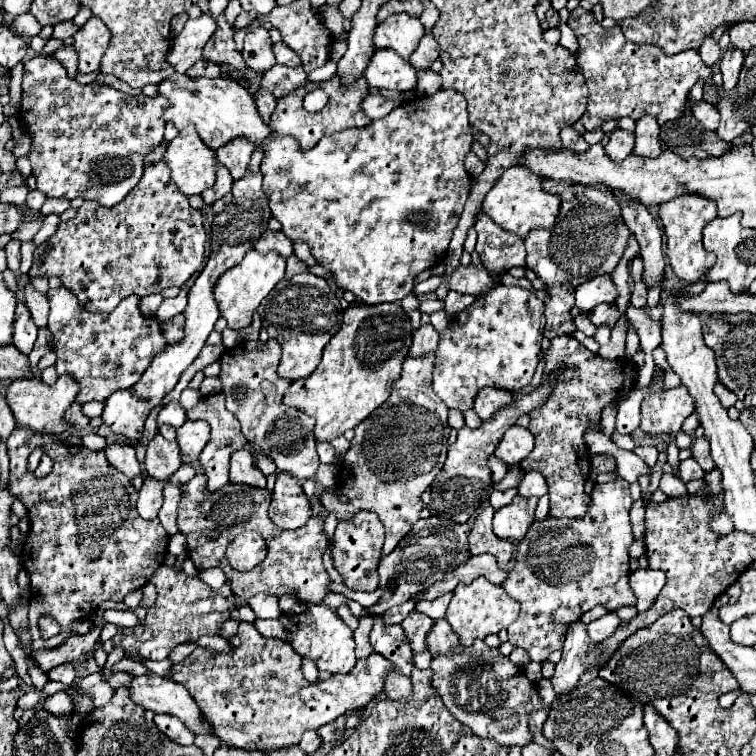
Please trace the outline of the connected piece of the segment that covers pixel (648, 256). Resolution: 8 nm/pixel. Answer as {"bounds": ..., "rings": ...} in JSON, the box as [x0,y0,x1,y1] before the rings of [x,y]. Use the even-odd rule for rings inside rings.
{"bounds":[617,196,665,286],"rings":[[[617,196],[617,202],[621,206],[621,216],[627,224],[627,228],[635,234],[639,246],[641,246],[641,258],[645,264],[643,282],[647,286],[657,284],[663,279],[665,260],[661,252],[661,230],[657,220],[649,214],[649,210],[641,204],[631,204],[631,200],[623,200],[623,196]]]}

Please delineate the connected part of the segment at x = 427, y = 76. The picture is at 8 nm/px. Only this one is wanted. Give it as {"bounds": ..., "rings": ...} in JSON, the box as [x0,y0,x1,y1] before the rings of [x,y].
{"bounds":[417,68,441,96],"rings":[[[431,68],[419,72],[417,70],[417,92],[421,96],[429,96],[441,88],[441,76],[439,72],[433,72]]]}

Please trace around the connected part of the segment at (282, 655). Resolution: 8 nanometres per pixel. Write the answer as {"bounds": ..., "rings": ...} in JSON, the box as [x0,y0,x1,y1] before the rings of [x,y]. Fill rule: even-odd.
{"bounds":[171,622,397,750],"rings":[[[241,622],[239,634],[231,638],[231,644],[235,648],[231,654],[209,654],[197,648],[183,662],[173,664],[171,672],[175,672],[175,682],[183,684],[191,692],[193,700],[199,704],[199,710],[213,724],[213,730],[223,740],[223,744],[243,750],[273,750],[287,744],[299,744],[305,730],[317,730],[337,716],[347,714],[349,710],[367,706],[383,690],[383,680],[387,674],[397,672],[389,660],[383,660],[383,656],[373,652],[369,658],[357,660],[349,674],[333,674],[323,682],[319,680],[309,684],[301,672],[301,658],[293,652],[291,644],[279,638],[261,636],[253,624]]]}

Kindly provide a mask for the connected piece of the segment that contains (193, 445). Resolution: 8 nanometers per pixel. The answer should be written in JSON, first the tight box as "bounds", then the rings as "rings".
{"bounds":[177,420,209,456],"rings":[[[185,420],[185,424],[177,430],[177,444],[183,454],[199,456],[209,440],[209,424],[203,420]]]}

